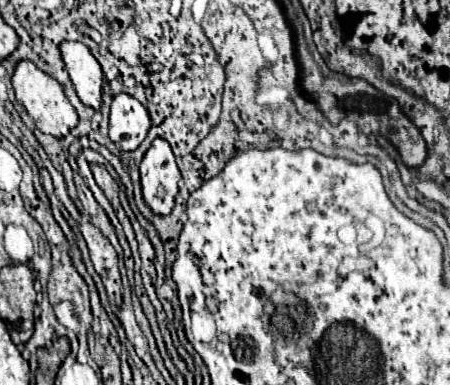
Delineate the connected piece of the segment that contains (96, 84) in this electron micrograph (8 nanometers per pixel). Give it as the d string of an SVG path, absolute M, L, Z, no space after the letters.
M64 41L60 45L60 51L80 101L98 111L102 107L102 83L104 83L100 63L94 59L94 55L86 45L76 41Z

